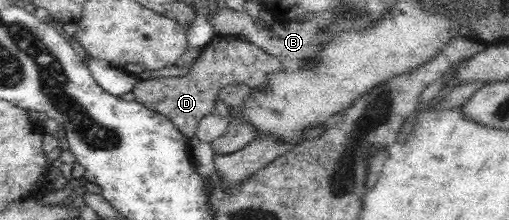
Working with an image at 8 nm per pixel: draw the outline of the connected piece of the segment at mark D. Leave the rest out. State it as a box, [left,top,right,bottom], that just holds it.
[131,33,286,140]

